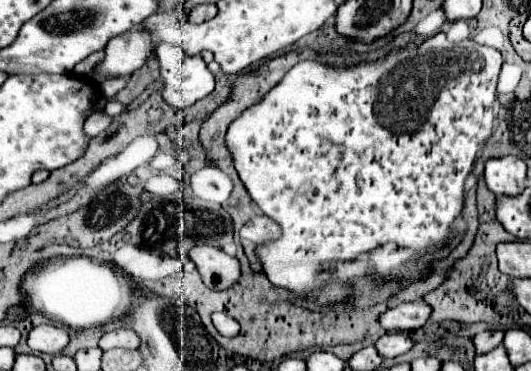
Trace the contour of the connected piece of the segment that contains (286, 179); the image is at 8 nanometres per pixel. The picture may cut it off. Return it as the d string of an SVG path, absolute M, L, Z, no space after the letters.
M431 36L419 46L411 48L393 48L387 56L375 62L359 62L355 66L327 66L317 60L299 62L293 70L285 74L285 78L265 94L265 98L253 106L249 106L227 130L225 144L233 156L235 170L245 184L251 200L259 206L259 210L273 222L281 226L281 236L275 240L265 240L255 248L255 254L261 262L263 274L269 282L277 288L291 290L299 298L313 298L317 306L335 306L335 304L349 304L357 298L357 290L349 280L329 278L317 284L319 274L323 272L323 264L331 262L351 262L359 254L369 254L375 248L395 242L399 248L411 250L413 258L421 258L429 252L445 248L451 242L451 224L461 216L463 210L463 196L465 196L465 178L473 168L479 148L487 142L493 134L495 122L495 100L497 100L497 78L501 70L503 58L501 52L489 46L481 46L471 38L453 44L445 36Z

